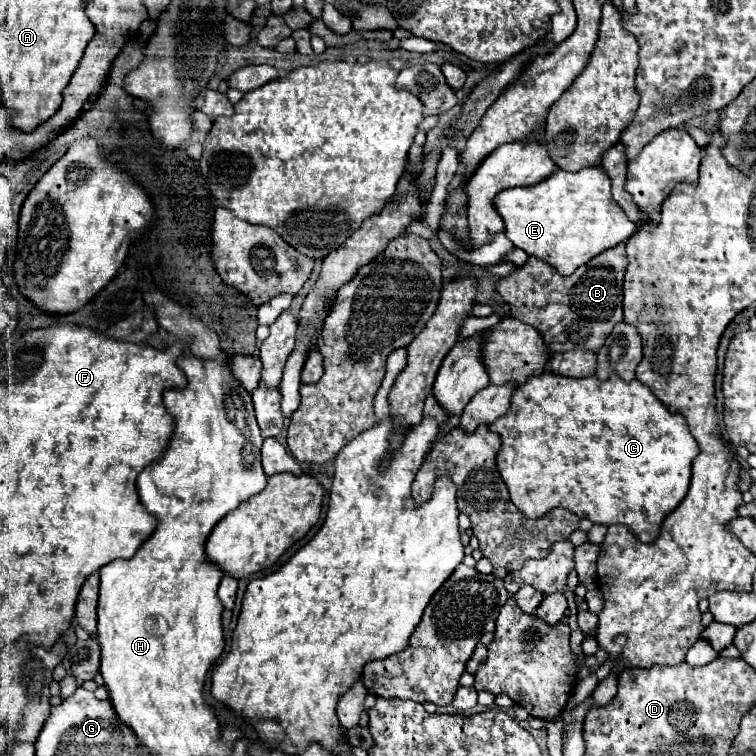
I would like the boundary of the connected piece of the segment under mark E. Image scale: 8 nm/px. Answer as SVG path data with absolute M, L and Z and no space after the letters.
M600 166L582 168L580 172L556 170L534 186L502 190L494 206L504 220L508 240L530 256L552 264L564 276L636 232L636 224L614 202L610 178Z

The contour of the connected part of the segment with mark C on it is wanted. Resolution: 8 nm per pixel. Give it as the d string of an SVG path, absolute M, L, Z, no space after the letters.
M544 372L532 380L526 380L524 384L516 386L514 394L512 394L512 402L510 402L510 410L500 416L496 422L492 422L488 426L492 432L498 432L502 438L502 448L496 456L496 464L498 464L498 472L502 476L502 480L508 486L510 492L510 500L516 504L516 508L520 512L524 512L524 516L528 518L538 518L544 516L548 510L560 506L566 508L570 512L574 512L578 518L588 518L594 524L622 524L626 526L640 542L650 542L658 536L660 524L662 520L684 500L688 488L690 488L690 466L694 462L694 458L698 456L698 444L694 440L694 436L688 430L688 424L684 420L684 416L678 418L678 414L672 414L668 410L668 406L664 402L660 402L656 398L656 394L652 394L652 390L642 384L640 380L632 380L632 382L624 382L620 380L620 376L610 376L608 380L600 382L596 376L590 378L566 378L566 376L556 376L552 372Z

